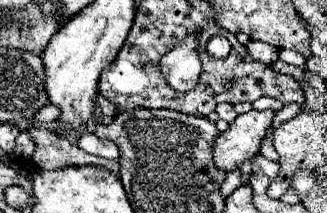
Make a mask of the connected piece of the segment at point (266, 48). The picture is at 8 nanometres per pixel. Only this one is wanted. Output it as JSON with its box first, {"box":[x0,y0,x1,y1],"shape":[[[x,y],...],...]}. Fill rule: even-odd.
{"box":[246,41,278,65],"shape":[[[248,41],[246,47],[248,47],[250,57],[256,61],[262,61],[266,65],[272,65],[274,61],[278,61],[278,51],[264,41]]]}

